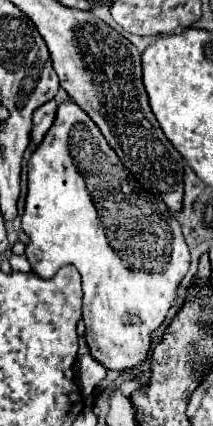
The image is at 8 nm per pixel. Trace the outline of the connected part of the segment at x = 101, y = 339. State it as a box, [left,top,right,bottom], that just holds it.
[22,102,190,370]

